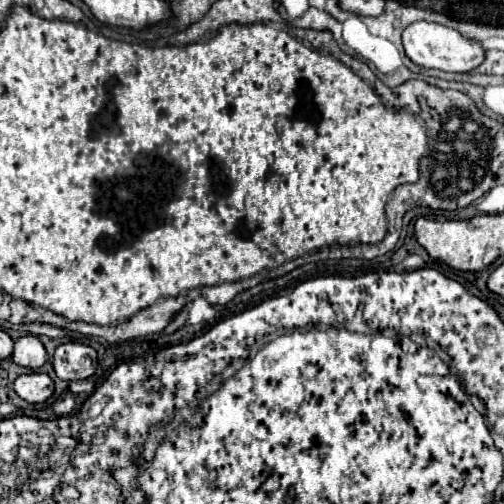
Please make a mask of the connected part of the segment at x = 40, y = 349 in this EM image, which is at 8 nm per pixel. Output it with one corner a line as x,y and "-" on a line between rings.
23,335
15,341
11,361
29,369
37,369
45,363
45,357
47,353
45,353
43,343
35,335

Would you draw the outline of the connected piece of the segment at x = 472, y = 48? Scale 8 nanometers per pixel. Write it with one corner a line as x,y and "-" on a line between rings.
429,21
411,23
403,29
401,39
403,39
405,55
419,67
435,67
441,71
467,73
483,61
483,49
477,41
465,39
459,31
445,27
445,25
439,25
439,23
429,23

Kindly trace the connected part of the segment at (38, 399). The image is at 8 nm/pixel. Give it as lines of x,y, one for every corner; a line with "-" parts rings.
25,373
25,375
19,375
15,379
13,389
21,399
25,399
29,403
43,403
53,395
55,385
53,385
49,375

